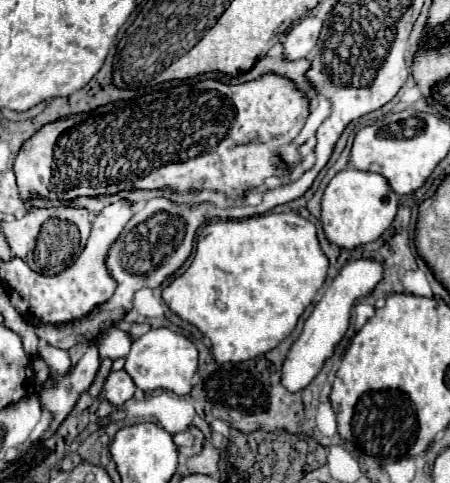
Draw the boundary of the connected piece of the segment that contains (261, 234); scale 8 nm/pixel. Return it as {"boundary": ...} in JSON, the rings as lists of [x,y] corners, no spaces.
{"boundary":[[[266,213],[248,219],[214,221],[202,227],[194,261],[162,289],[162,299],[172,313],[212,341],[210,351],[218,363],[240,363],[274,349],[290,335],[298,317],[324,285],[326,271],[328,259],[318,245],[316,227],[296,213]]]}

